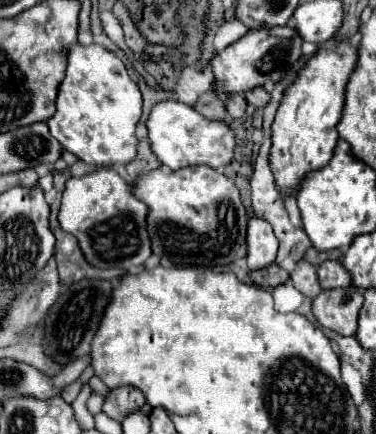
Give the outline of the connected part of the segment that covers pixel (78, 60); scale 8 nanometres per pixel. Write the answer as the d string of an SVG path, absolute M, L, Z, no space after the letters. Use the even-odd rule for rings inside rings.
M73 44L67 72L57 94L57 112L47 122L59 144L91 166L129 164L137 156L137 122L141 118L141 92L125 64L99 44Z

